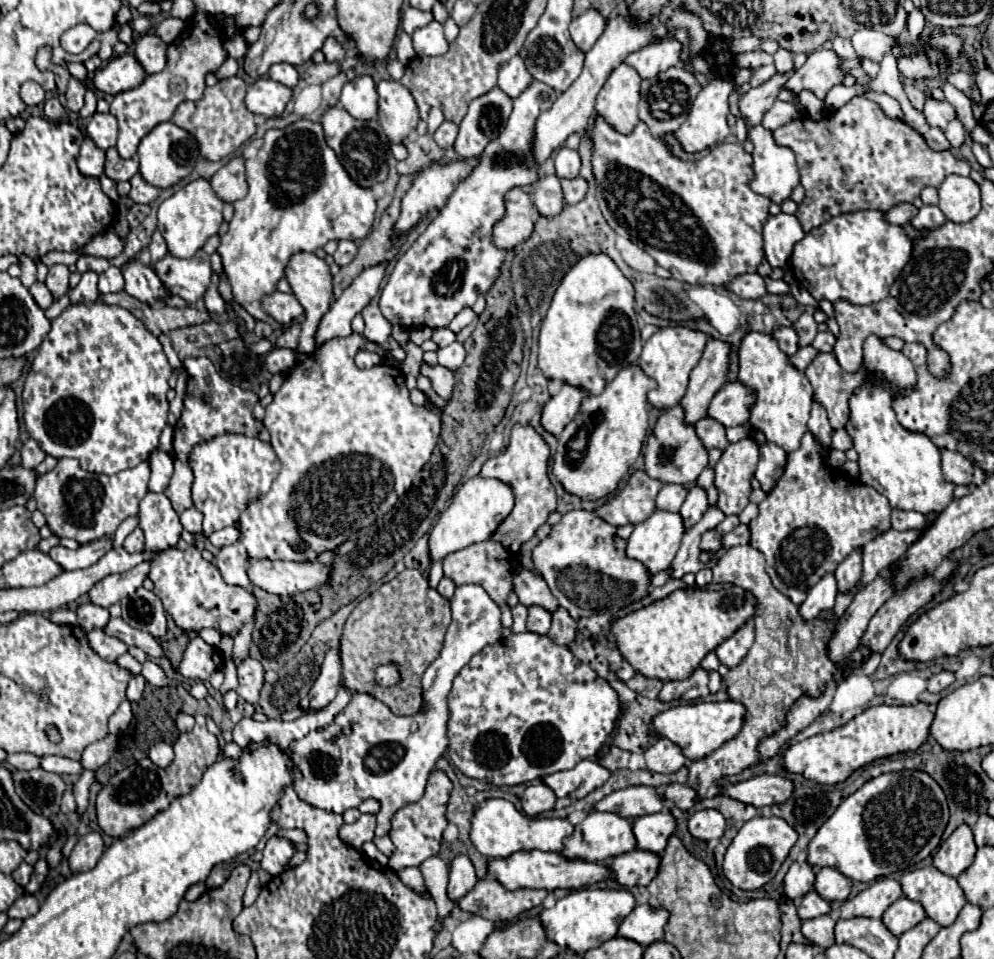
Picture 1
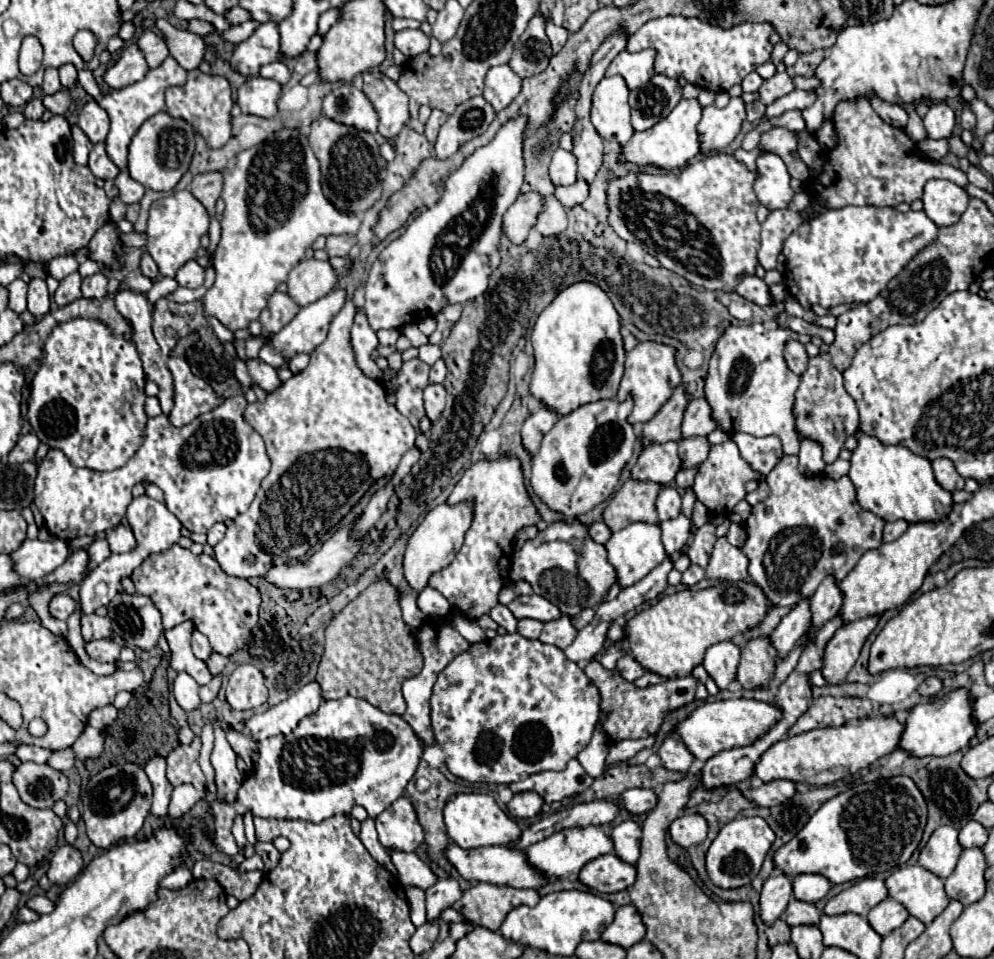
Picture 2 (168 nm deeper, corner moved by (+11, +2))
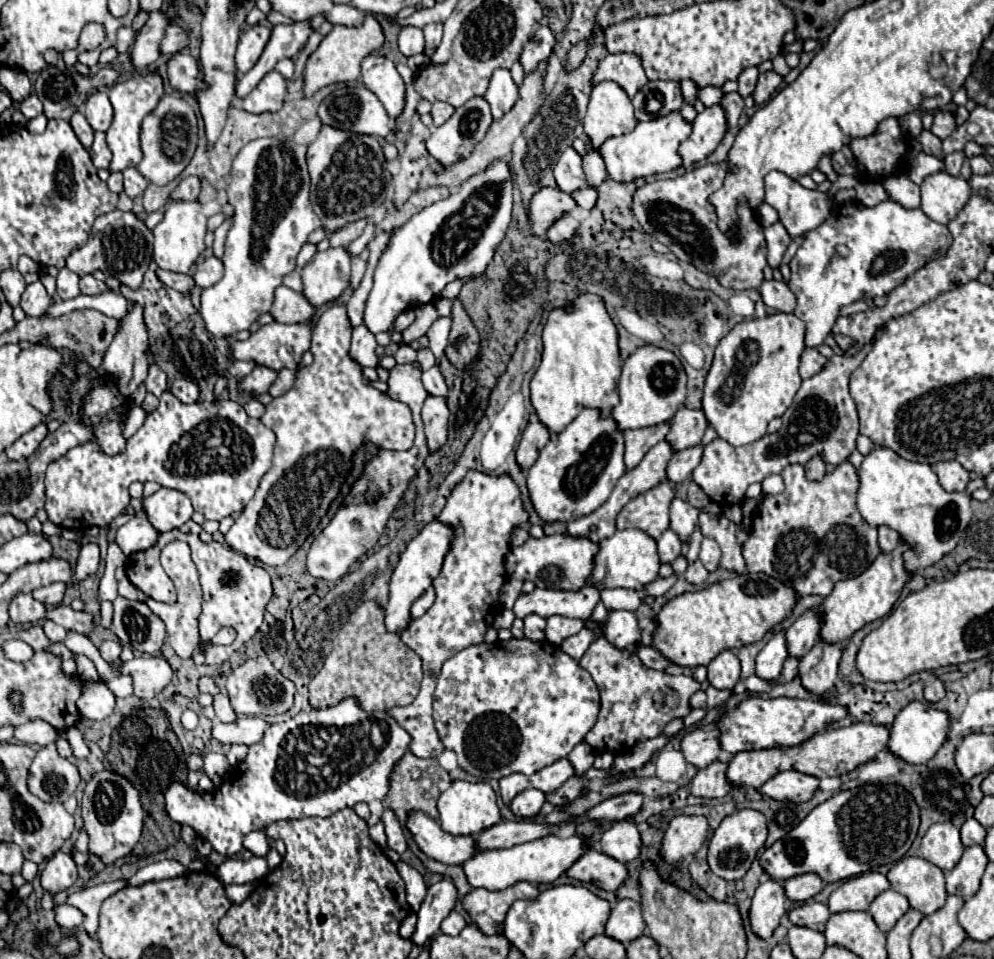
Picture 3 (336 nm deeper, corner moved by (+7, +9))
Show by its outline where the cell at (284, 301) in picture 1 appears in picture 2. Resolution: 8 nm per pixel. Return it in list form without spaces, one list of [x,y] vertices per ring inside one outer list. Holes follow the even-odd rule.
[[[273,293],[259,317],[263,323],[263,333],[279,333],[297,313],[299,305],[287,293]]]

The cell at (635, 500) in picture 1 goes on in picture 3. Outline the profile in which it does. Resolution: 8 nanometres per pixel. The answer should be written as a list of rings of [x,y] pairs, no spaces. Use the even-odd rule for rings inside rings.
[[[661,482],[645,494],[629,500],[617,516],[617,530],[637,528],[657,540],[669,528],[669,506],[673,496],[669,482]]]

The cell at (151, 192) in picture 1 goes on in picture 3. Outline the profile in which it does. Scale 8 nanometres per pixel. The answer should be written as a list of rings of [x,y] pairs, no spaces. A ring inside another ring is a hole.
[[[137,168],[123,170],[123,176],[125,176],[125,194],[129,198],[135,198],[135,196],[139,196],[139,194],[145,192],[147,180],[137,172]]]

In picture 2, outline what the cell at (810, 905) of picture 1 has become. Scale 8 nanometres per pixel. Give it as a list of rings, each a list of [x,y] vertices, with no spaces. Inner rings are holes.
[[[789,901],[787,909],[785,909],[785,921],[793,927],[793,925],[817,925],[821,917],[821,911],[813,905],[813,903],[805,903],[805,901]]]

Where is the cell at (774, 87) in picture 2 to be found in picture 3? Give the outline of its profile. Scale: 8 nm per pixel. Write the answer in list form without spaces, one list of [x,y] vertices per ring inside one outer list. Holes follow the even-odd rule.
[[[763,72],[759,74],[759,80],[757,80],[757,86],[755,86],[755,104],[761,106],[769,100],[769,96],[777,90],[777,86],[783,82],[783,78],[777,74],[777,72]]]

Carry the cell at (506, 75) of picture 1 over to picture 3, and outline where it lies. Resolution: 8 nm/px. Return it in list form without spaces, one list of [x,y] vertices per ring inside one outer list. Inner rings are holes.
[[[495,70],[493,76],[491,76],[491,82],[489,82],[489,88],[485,92],[485,100],[489,102],[491,106],[491,114],[493,118],[501,118],[505,112],[509,112],[513,108],[513,104],[517,102],[517,86],[511,78],[511,72],[509,70]]]

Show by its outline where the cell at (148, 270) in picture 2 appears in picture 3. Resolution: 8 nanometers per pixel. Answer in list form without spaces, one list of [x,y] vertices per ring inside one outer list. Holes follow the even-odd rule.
[[[157,270],[157,276],[163,284],[167,284],[169,288],[181,292],[181,294],[189,294],[195,288],[195,282],[189,274],[177,274],[177,272],[167,272],[167,270]]]

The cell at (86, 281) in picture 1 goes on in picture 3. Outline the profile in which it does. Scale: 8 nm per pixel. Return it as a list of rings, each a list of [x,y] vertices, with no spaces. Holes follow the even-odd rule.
[[[61,268],[57,274],[57,294],[61,300],[79,296],[79,276],[67,268]]]

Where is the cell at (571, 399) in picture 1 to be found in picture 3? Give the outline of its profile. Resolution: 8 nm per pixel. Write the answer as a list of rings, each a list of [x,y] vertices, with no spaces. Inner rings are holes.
[[[529,422],[525,432],[521,434],[521,442],[517,446],[517,464],[521,470],[527,470],[533,466],[533,462],[537,462],[539,450],[541,446],[545,446],[549,442],[549,430],[539,422]]]

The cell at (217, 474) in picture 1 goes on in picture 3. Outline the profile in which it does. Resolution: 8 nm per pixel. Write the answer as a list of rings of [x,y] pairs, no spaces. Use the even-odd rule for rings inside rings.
[[[163,392],[159,398],[159,408],[147,416],[145,424],[129,438],[127,450],[119,456],[101,454],[97,442],[87,442],[69,450],[65,456],[55,460],[47,468],[45,488],[47,500],[45,510],[51,522],[69,530],[85,530],[89,526],[107,526],[113,518],[117,518],[125,506],[129,504],[129,484],[139,480],[153,480],[165,488],[175,488],[185,492],[193,508],[201,512],[207,520],[223,520],[225,516],[233,516],[245,508],[245,504],[253,498],[259,480],[272,466],[273,449],[276,436],[273,430],[261,424],[257,418],[249,418],[241,404],[231,400],[213,400],[213,402],[193,402],[183,404],[171,392]]]

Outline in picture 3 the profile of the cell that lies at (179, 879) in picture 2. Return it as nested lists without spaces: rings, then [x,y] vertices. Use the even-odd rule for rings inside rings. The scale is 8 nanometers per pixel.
[[[159,860],[155,864],[149,864],[145,868],[141,868],[133,878],[129,878],[131,886],[141,886],[145,882],[153,882],[153,880],[165,880],[165,878],[175,878],[185,874],[187,868],[181,866],[177,860]]]

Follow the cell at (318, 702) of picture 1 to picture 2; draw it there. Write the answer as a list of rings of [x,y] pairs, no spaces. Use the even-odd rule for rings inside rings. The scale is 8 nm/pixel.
[[[317,681],[307,683],[301,687],[297,693],[293,693],[289,699],[283,703],[263,711],[255,713],[247,723],[245,723],[245,733],[251,733],[253,739],[263,741],[267,737],[279,735],[279,733],[291,733],[299,721],[307,715],[313,715],[319,705],[323,703],[323,693]]]

